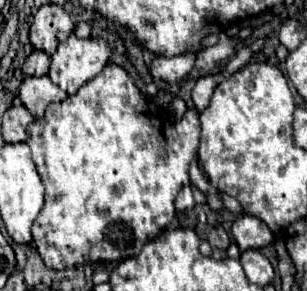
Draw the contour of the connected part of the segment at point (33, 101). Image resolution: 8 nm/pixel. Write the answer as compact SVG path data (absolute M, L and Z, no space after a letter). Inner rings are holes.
M27 76L21 84L19 98L33 112L35 118L41 118L51 102L61 102L67 98L67 94L61 88L57 88L49 80L49 76L39 76L39 78Z

